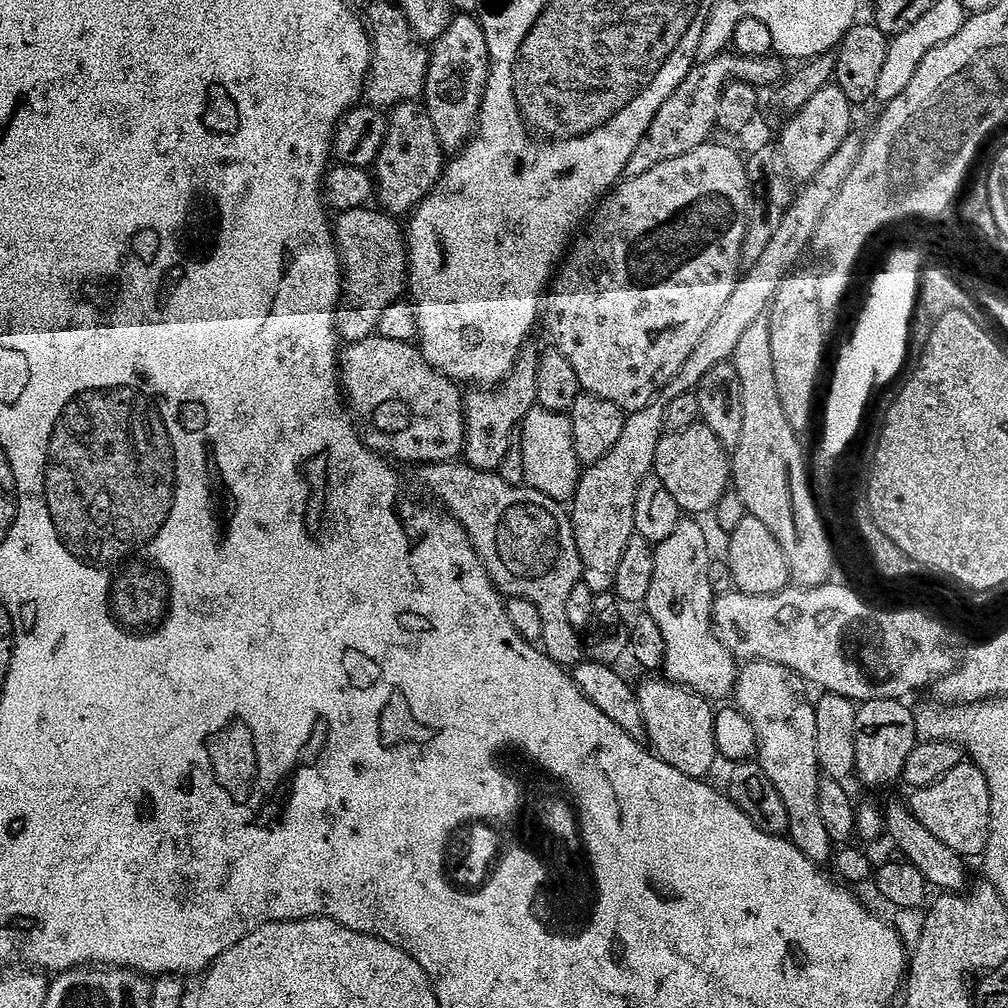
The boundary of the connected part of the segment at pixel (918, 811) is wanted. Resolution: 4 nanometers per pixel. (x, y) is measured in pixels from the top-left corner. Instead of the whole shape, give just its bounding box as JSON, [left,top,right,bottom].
[911,762,992,858]

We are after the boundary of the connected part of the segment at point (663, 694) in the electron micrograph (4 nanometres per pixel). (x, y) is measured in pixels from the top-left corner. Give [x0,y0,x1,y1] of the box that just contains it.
[638,678,716,777]

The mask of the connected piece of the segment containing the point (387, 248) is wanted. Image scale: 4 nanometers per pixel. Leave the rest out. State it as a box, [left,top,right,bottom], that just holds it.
[334,207,408,341]

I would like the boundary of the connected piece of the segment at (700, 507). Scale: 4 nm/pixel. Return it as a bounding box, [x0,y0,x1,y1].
[654,426,730,513]

